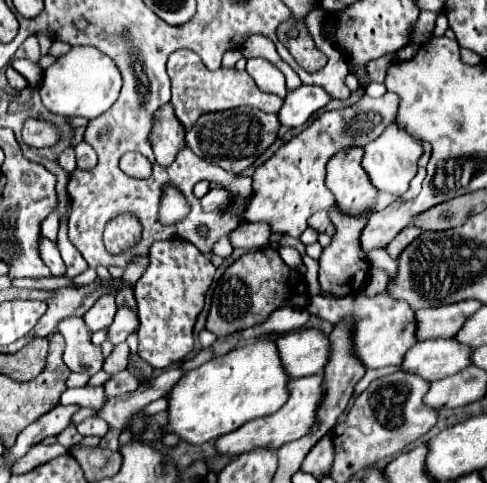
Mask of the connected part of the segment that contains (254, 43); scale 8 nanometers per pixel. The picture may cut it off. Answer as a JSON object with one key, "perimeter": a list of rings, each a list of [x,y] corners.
{"perimeter":[[[251,35],[251,37],[247,37],[243,47],[241,47],[241,53],[247,59],[249,57],[263,57],[263,59],[271,61],[285,75],[287,91],[293,91],[293,89],[297,89],[301,85],[301,79],[295,77],[295,71],[279,57],[279,53],[275,49],[275,43],[269,37],[265,37],[265,35]]]}

